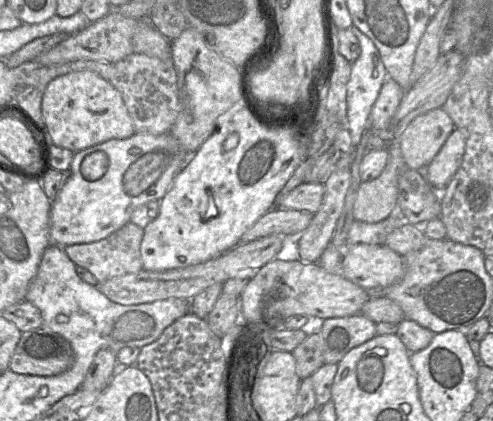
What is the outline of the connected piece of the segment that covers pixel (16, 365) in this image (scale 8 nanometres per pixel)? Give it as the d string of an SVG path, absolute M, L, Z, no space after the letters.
M43 325L22 332L8 368L18 374L54 376L67 371L73 362L70 343Z

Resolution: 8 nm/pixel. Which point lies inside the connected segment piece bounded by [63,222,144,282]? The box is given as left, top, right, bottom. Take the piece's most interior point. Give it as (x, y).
(118, 254)

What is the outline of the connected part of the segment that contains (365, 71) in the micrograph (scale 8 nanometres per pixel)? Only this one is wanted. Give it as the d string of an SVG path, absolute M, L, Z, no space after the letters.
M351 25L351 32L356 36L361 47L359 57L351 64L350 78L347 83L347 128L350 132L351 141L354 146L360 143L362 135L371 129L371 121L368 125L368 117L371 109L379 95L381 87L386 79L388 72L381 60L380 54L373 42L363 34L356 26Z

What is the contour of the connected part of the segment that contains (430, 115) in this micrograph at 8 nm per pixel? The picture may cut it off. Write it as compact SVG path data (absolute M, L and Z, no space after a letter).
M442 108L417 116L398 137L406 165L423 170L455 129L452 119Z

